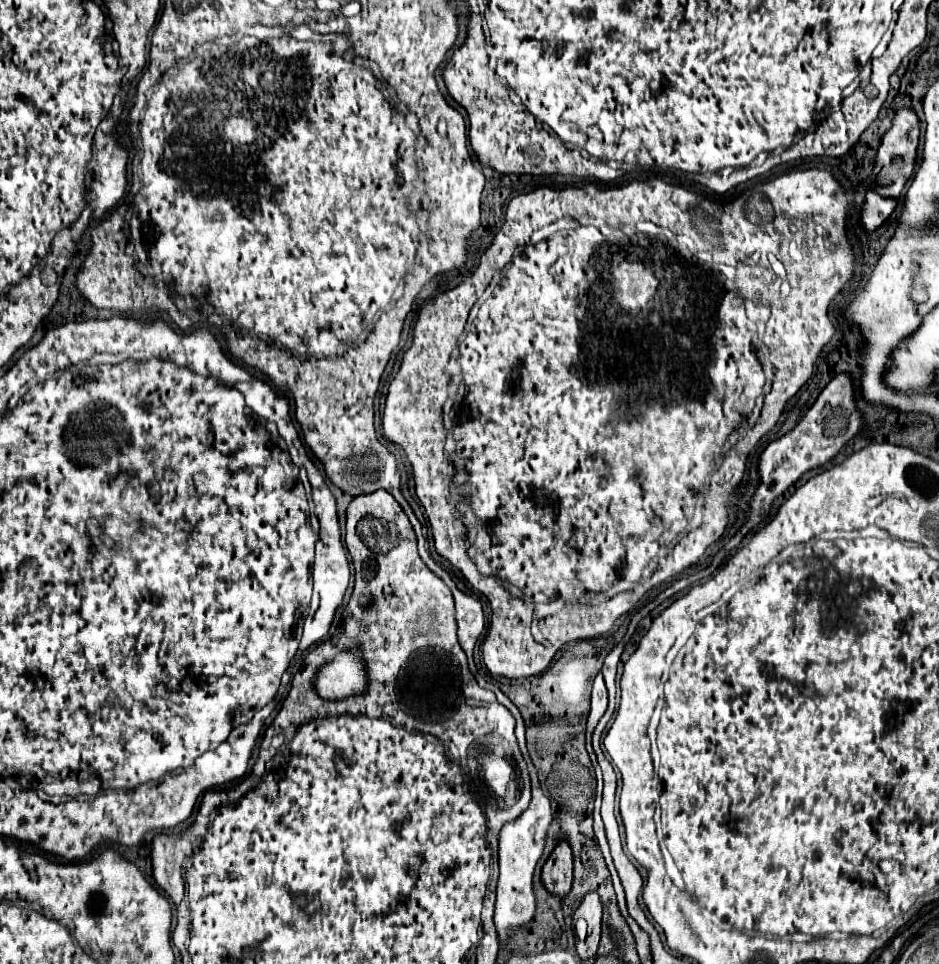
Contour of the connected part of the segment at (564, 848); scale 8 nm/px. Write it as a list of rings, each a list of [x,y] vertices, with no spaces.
[[[561,840],[547,858],[541,872],[545,888],[555,896],[565,896],[573,880],[573,854],[567,840]]]

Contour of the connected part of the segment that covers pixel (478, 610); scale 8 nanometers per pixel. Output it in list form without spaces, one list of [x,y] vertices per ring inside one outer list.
[[[437,568],[435,572],[439,578],[445,580],[445,584],[451,588],[453,596],[455,596],[455,620],[457,620],[457,636],[459,636],[459,644],[465,650],[467,658],[473,658],[473,648],[477,638],[481,636],[483,628],[485,628],[485,618],[483,618],[483,608],[481,602],[473,596],[461,594],[455,586],[455,582],[451,580],[451,576],[447,572],[441,572],[441,568]]]

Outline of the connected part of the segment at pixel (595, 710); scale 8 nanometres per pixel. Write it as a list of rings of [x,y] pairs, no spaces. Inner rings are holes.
[[[597,674],[595,682],[593,682],[593,692],[591,692],[591,714],[587,720],[587,734],[591,734],[597,726],[597,722],[601,720],[601,716],[607,710],[607,688],[603,682],[603,674]]]

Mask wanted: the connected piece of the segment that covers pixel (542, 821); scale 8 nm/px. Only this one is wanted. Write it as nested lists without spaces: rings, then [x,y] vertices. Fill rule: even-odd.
[[[495,690],[497,700],[507,706],[511,710],[511,714],[517,720],[515,726],[515,736],[517,736],[517,744],[529,764],[529,774],[531,774],[531,790],[533,790],[533,798],[531,804],[527,806],[527,810],[513,822],[507,822],[501,832],[499,832],[499,882],[497,882],[497,904],[495,904],[495,926],[497,926],[497,934],[499,934],[499,942],[505,942],[513,930],[521,930],[535,912],[535,896],[533,896],[533,888],[531,888],[531,878],[533,878],[533,870],[543,854],[543,846],[545,846],[545,836],[547,836],[547,828],[553,820],[551,816],[551,802],[549,798],[543,794],[539,780],[537,780],[537,772],[527,756],[527,748],[525,748],[525,726],[523,726],[523,718],[519,714],[519,710],[513,706],[513,702],[501,692]]]

